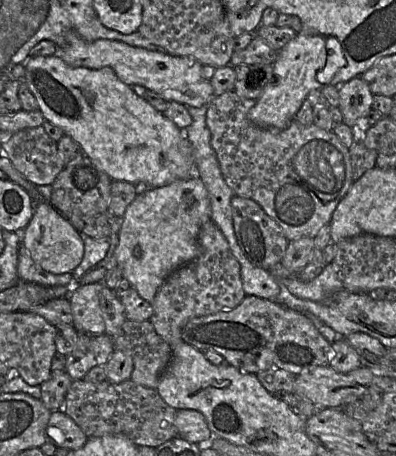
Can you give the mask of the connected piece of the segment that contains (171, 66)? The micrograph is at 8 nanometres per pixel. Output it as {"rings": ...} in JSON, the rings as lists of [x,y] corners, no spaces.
{"rings":[[[69,32],[66,35],[66,41],[58,48],[57,55],[71,67],[111,68],[126,85],[141,85],[159,94],[168,102],[175,101],[186,107],[199,108],[208,105],[215,96],[211,82],[202,76],[203,65],[192,57],[150,51],[116,40],[99,39],[88,42],[79,37],[76,32]]]}

